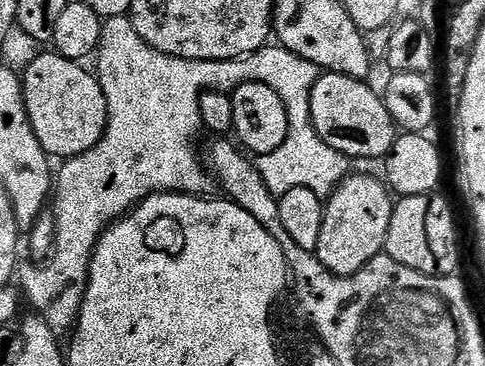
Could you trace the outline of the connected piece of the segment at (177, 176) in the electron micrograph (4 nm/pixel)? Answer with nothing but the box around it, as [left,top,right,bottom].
[17,17,320,336]

